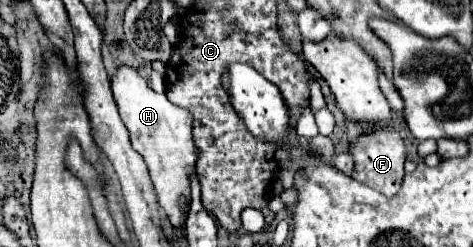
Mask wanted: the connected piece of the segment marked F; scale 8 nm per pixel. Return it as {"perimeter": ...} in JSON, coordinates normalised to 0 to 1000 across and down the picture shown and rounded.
{"perimeter":[[[795,526],[782,543],[761,543],[740,575],[740,623],[748,632],[748,696],[744,721],[803,769],[812,794],[833,794],[854,721],[854,656],[858,656],[858,591],[850,551],[837,526]]]}

